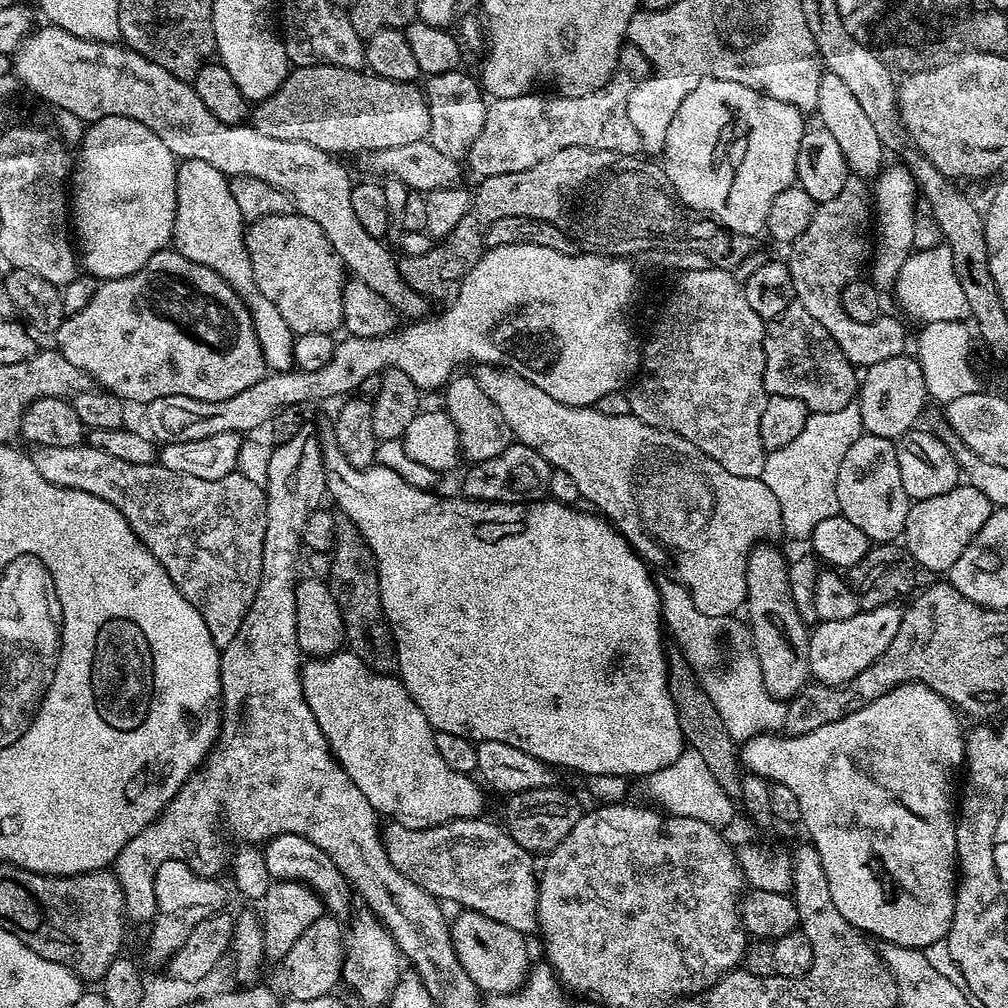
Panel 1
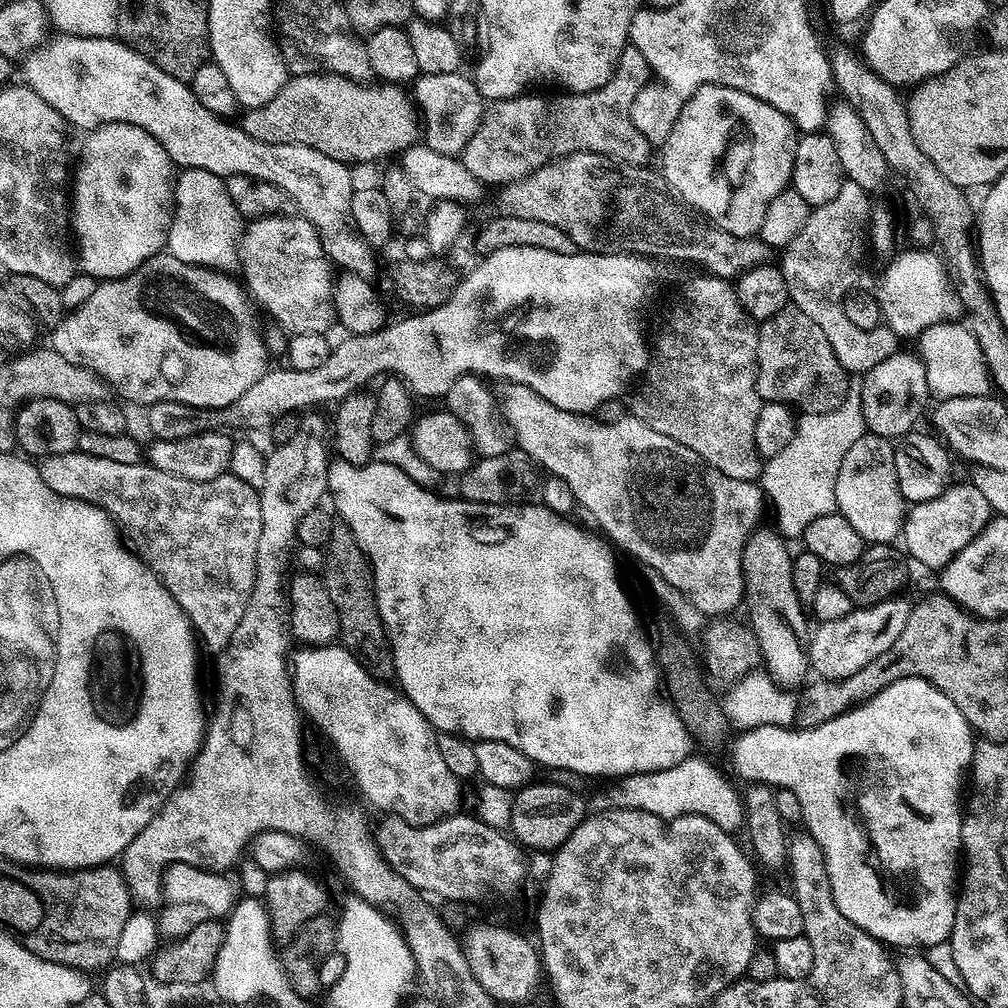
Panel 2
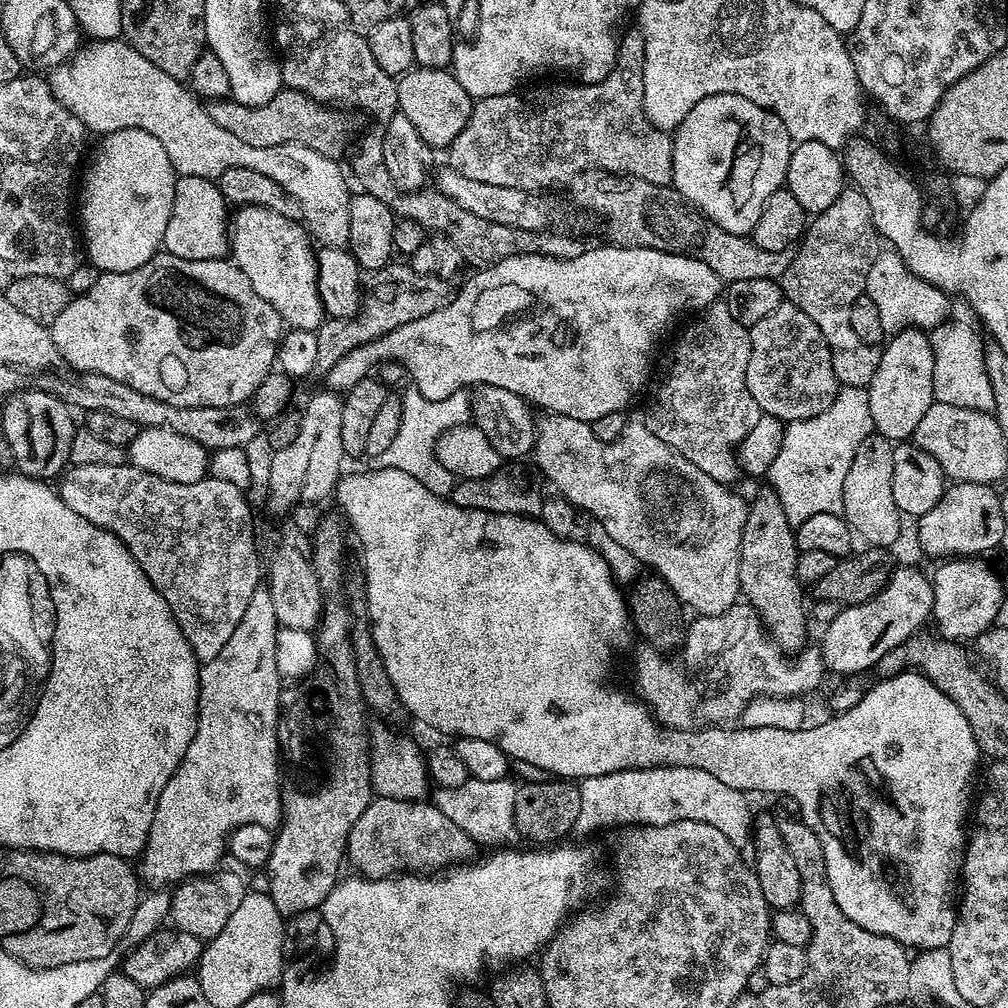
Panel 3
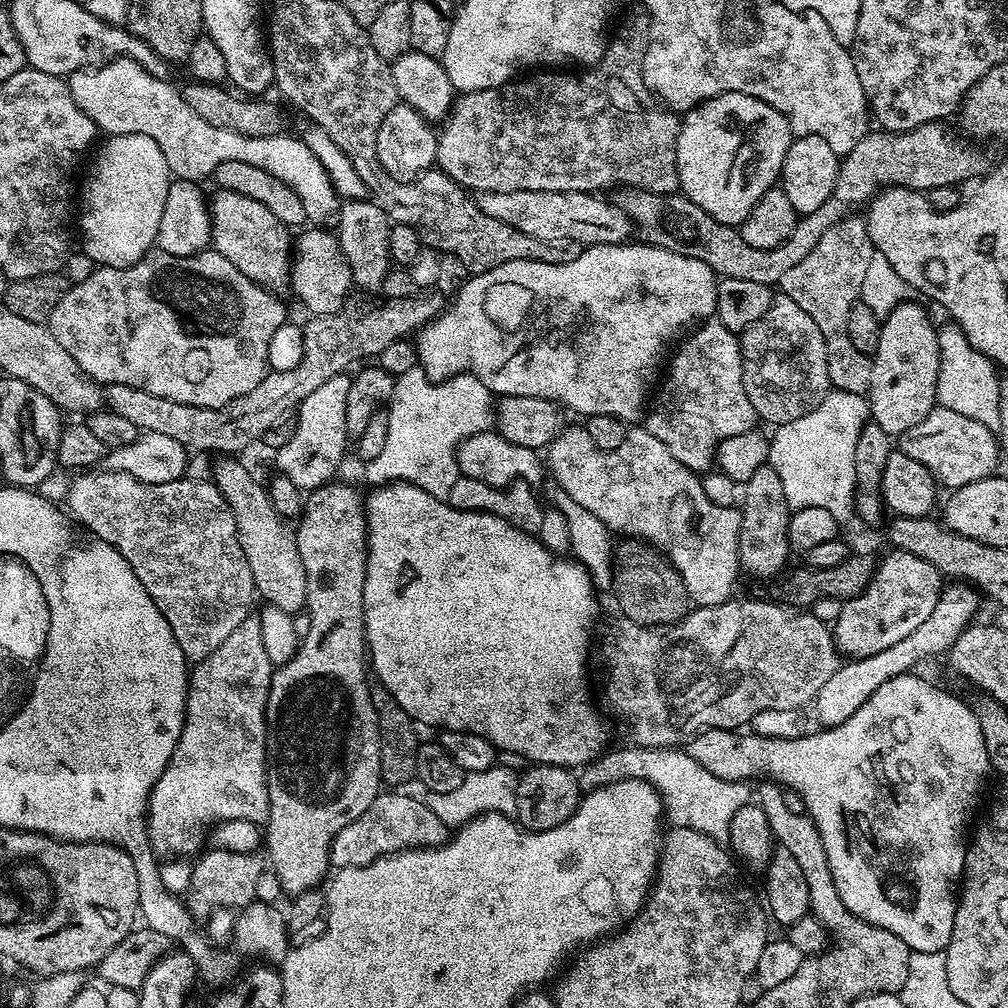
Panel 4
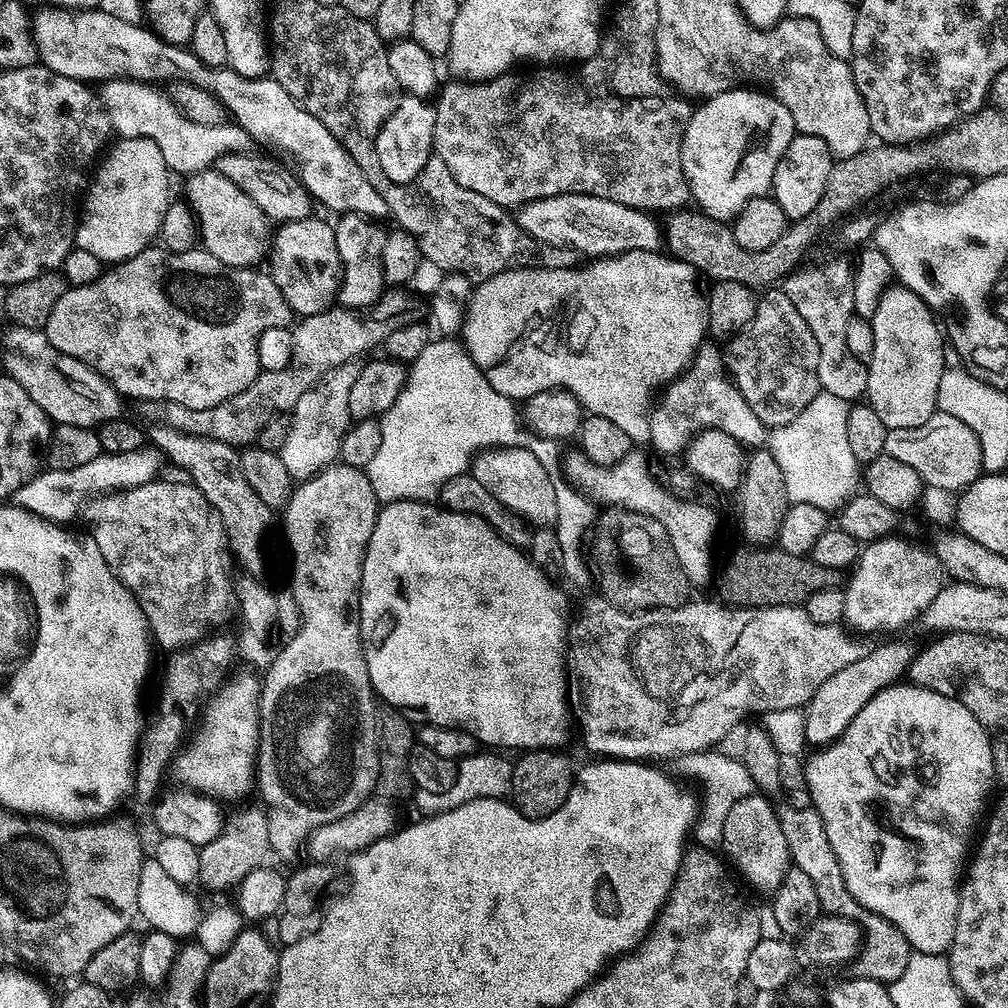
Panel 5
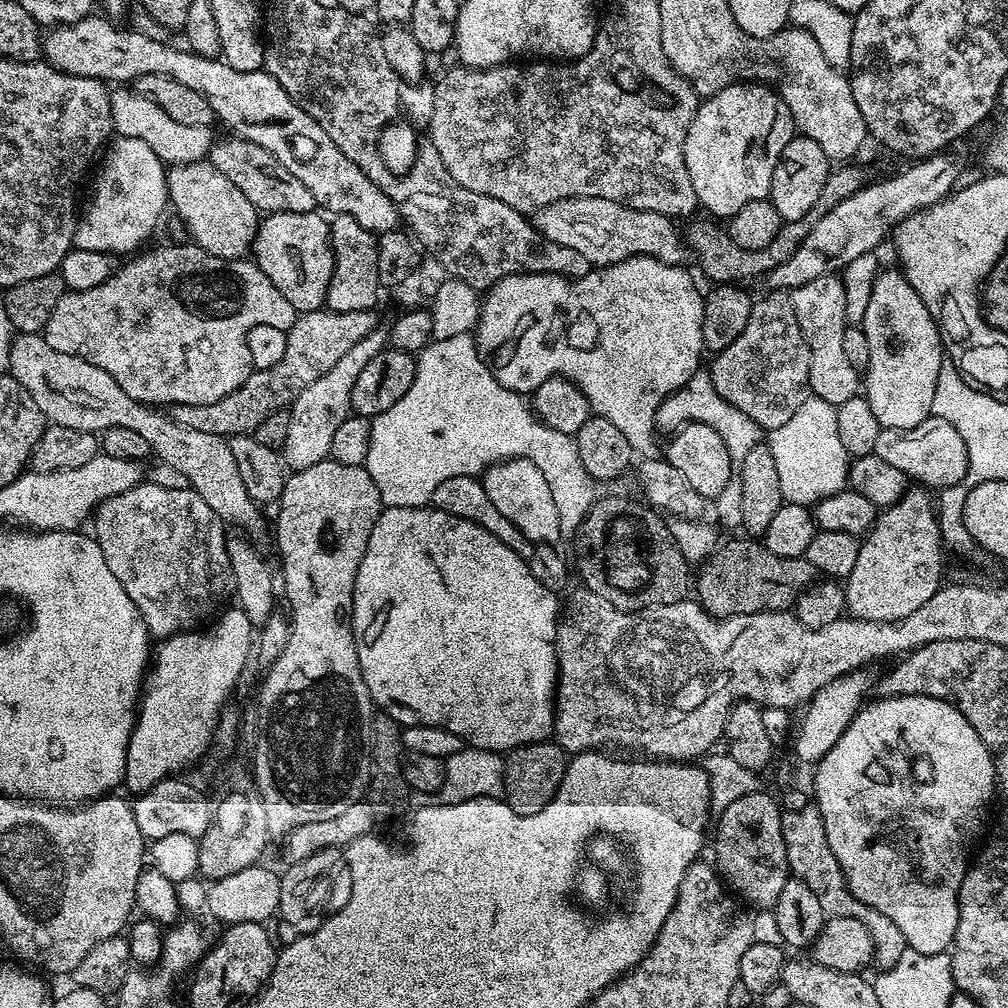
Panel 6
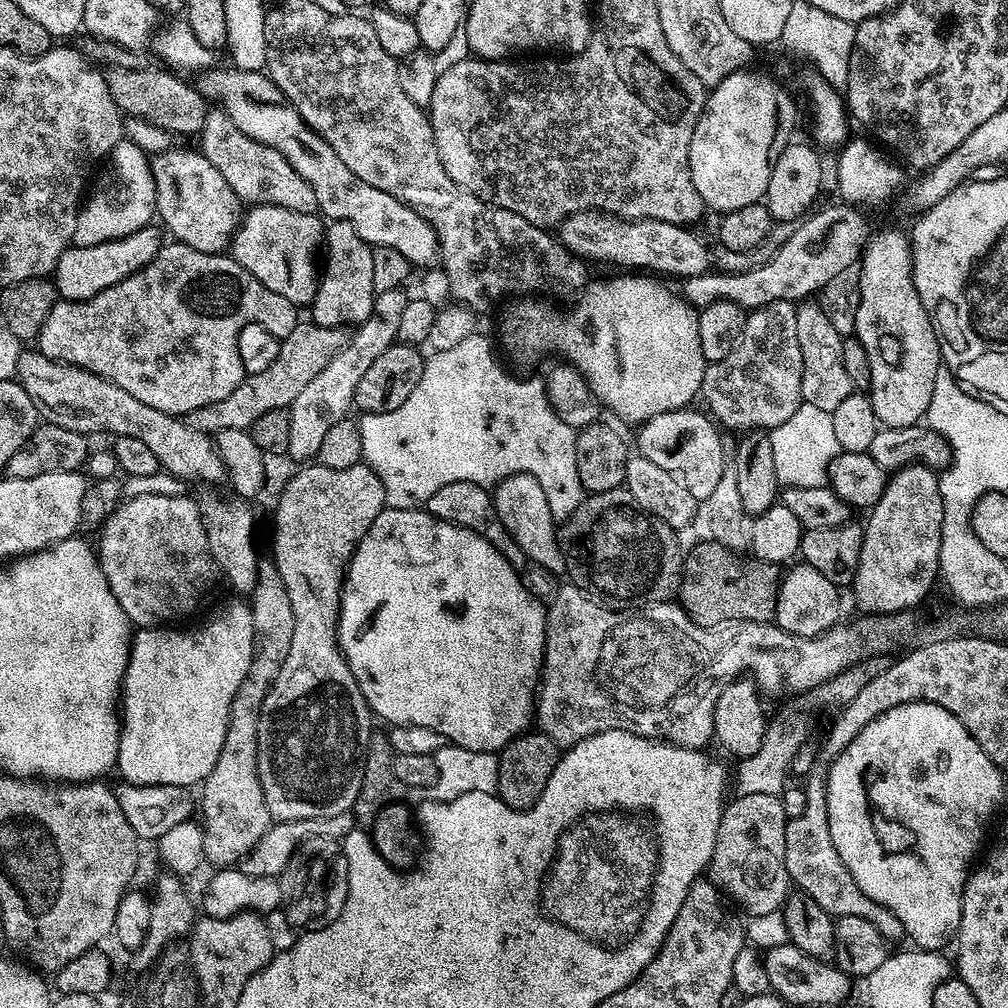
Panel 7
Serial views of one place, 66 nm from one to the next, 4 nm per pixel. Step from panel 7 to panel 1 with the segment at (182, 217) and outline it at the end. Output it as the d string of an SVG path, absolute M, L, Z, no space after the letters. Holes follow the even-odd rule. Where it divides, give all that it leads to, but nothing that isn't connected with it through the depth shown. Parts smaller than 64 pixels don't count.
M278 214L253 220L247 225L244 240L253 266L254 282L262 294L274 302L292 332L332 334L335 333L335 328L339 329L343 325L342 294L346 283L346 269L344 263L336 257L336 251L328 244L326 234L322 234L318 222L299 214Z

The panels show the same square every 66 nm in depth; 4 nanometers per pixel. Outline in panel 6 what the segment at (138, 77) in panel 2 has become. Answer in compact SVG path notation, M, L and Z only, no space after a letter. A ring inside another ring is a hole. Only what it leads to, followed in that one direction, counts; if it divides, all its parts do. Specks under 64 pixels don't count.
M120 86L117 92L111 93L112 98L112 126L119 135L130 138L142 138L154 154L163 160L165 165L199 164L207 157L214 143L211 127L180 125L170 118L166 110L150 97L144 96L128 86Z

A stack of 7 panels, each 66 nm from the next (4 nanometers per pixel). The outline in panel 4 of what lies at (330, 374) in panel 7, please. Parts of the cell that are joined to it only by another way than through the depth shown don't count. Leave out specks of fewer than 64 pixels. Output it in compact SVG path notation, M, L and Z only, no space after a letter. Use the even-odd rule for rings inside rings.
M341 374L322 382L310 398L300 403L294 416L296 429L286 446L275 449L279 475L290 478L301 490L320 488L329 483L344 460L344 447L349 447L350 437L346 430L346 398L350 395L352 376Z

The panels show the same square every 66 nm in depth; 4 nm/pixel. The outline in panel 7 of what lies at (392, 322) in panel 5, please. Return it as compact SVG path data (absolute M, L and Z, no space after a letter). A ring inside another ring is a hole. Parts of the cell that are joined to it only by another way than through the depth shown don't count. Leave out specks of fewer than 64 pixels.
M311 322L297 323L296 328L290 330L290 334L280 340L278 358L274 358L274 362L270 362L270 366L266 366L262 374L245 375L243 382L222 402L210 402L206 406L198 406L198 410L189 412L186 417L188 424L194 426L194 430L209 434L215 434L218 430L227 428L230 430L251 429L252 423L262 418L266 410L287 409L294 402L294 398L298 398L298 394L306 387L306 382L311 382L317 376L318 370L322 370L322 366L326 366L326 362L330 362L330 358L334 358L334 354L338 354L338 350L342 350L342 346L348 343L348 337L349 333L344 328L327 328Z

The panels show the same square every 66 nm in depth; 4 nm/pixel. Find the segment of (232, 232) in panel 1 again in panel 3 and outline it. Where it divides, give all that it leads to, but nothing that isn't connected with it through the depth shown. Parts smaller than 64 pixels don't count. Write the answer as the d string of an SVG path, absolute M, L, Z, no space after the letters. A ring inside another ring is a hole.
M181 176L176 179L175 200L170 221L166 226L163 247L176 257L191 261L217 260L227 255L230 246L230 214L215 181L197 176Z

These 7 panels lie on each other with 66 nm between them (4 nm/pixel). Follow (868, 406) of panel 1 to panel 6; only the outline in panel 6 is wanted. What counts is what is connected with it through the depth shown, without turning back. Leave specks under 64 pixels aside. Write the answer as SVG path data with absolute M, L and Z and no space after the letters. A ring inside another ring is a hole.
M881 271L873 282L869 306L862 321L866 338L870 342L870 366L866 370L866 398L874 418L878 418L881 428L897 428L905 432L918 426L927 416L932 415L934 406L934 386L938 386L938 374L945 367L946 353L940 338L940 327L930 314L926 302L910 286L903 271Z

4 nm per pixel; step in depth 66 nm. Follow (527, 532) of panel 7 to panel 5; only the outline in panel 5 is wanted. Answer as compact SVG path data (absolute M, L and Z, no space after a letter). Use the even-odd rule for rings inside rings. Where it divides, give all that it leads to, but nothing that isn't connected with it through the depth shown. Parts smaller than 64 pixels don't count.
M515 444L481 449L473 457L470 474L477 478L498 502L519 513L531 525L553 525L558 514L553 484L555 477L532 451L520 447L521 445Z

